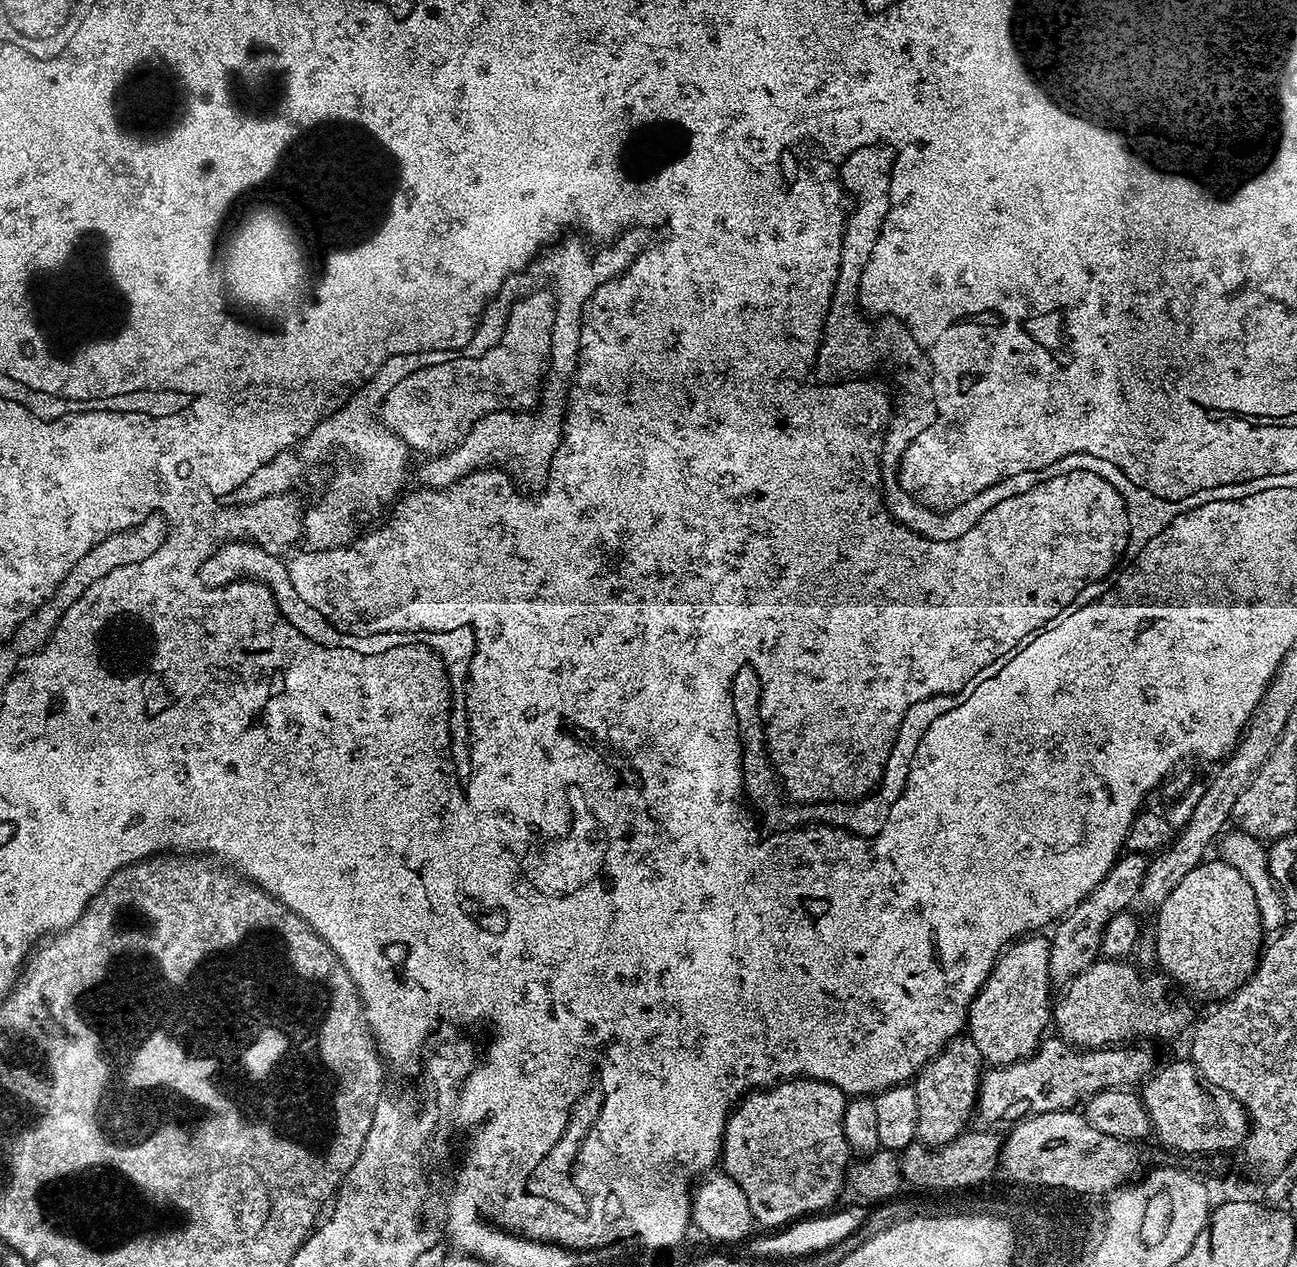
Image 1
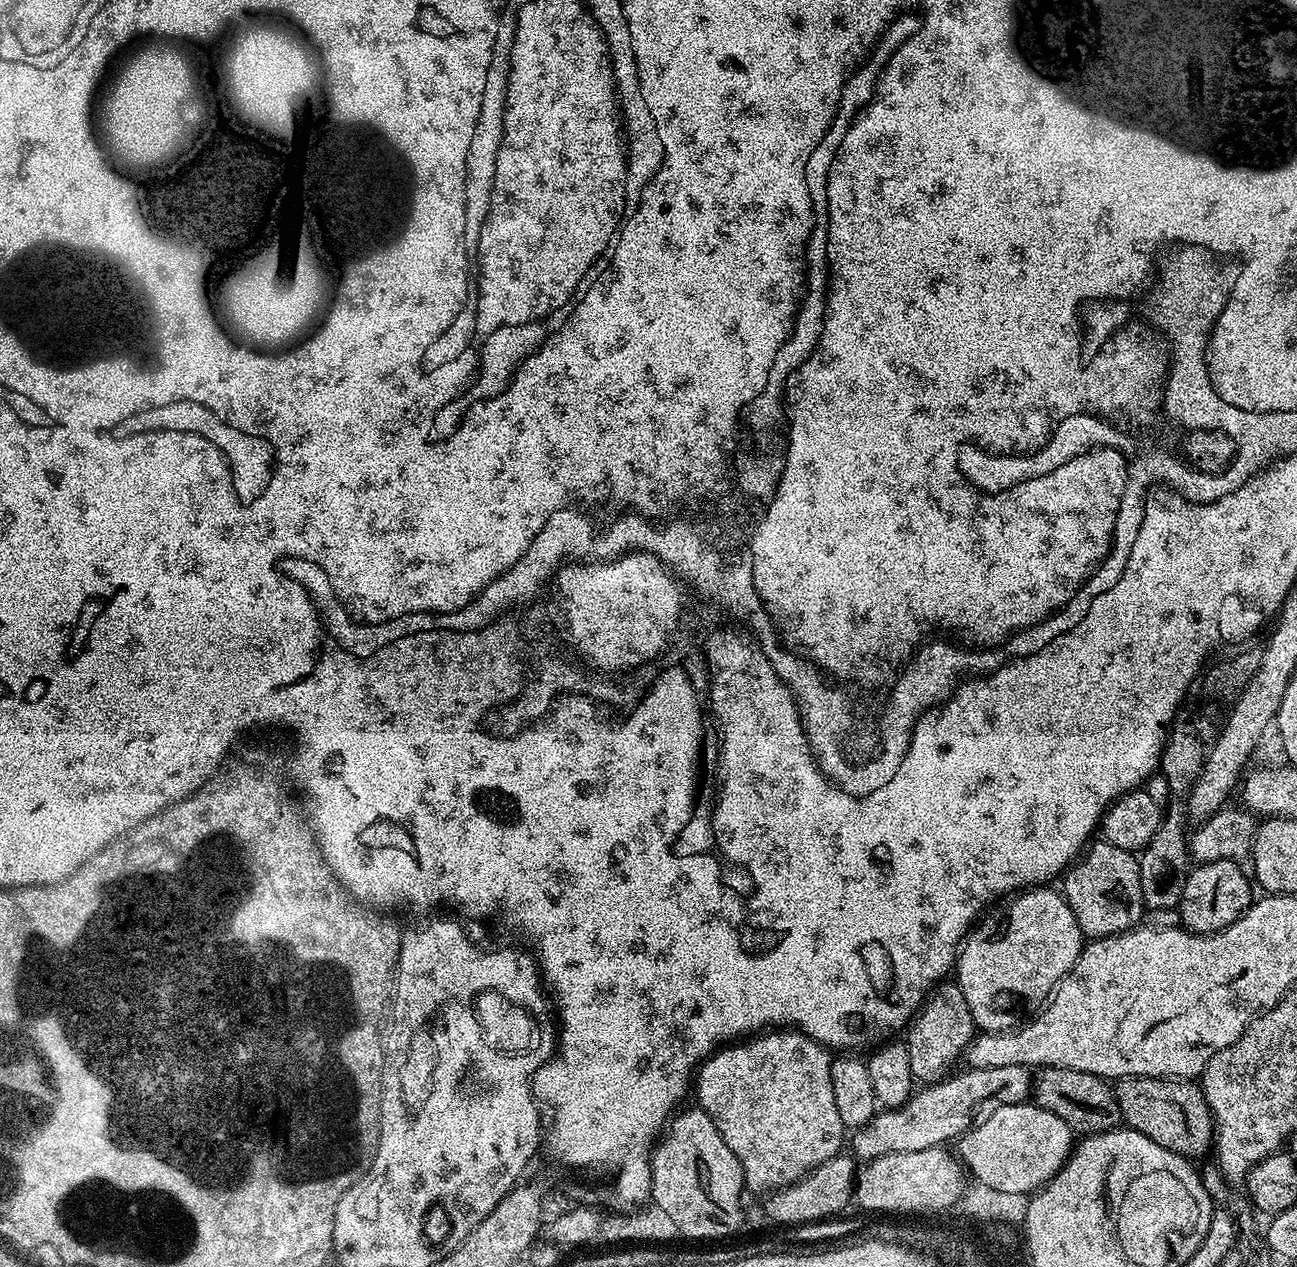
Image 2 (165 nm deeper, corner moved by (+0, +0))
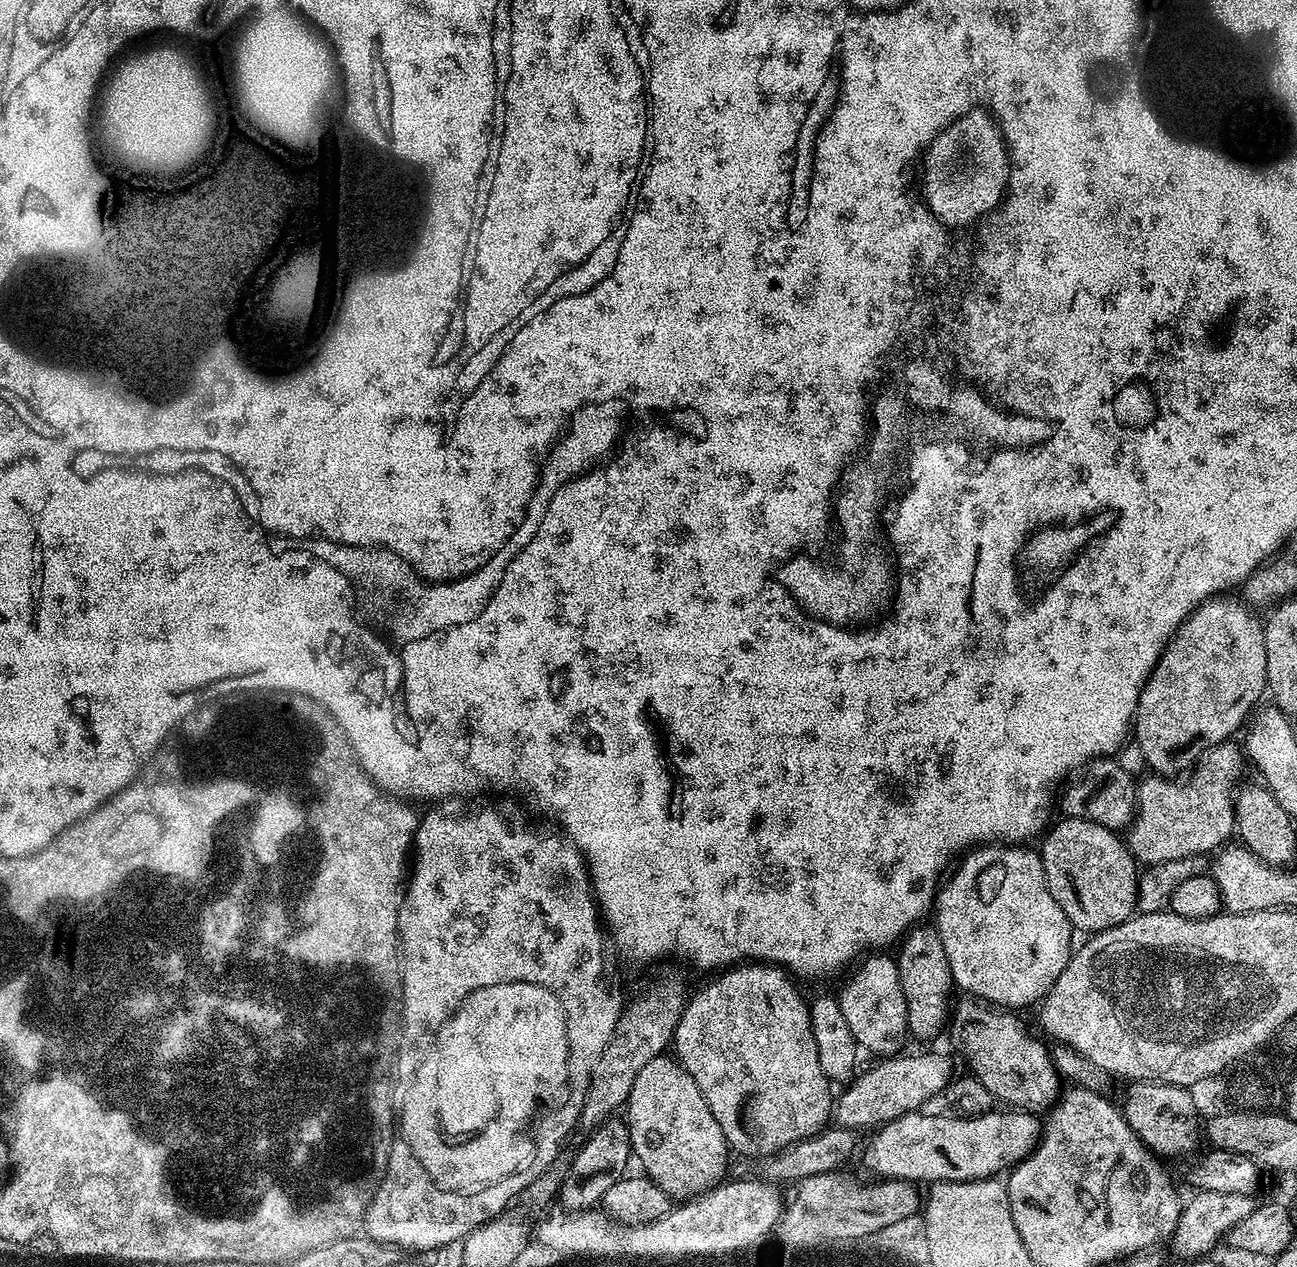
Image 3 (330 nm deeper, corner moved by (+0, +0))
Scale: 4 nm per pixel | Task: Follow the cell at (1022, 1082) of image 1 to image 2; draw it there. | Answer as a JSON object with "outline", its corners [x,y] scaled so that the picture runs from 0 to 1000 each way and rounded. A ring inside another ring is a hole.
{"outline":[[[785,841],[746,843],[742,845],[738,849],[732,848],[716,855],[710,858],[712,859],[710,862],[709,860],[704,861],[703,865],[695,873],[676,877],[675,880],[671,882],[671,886],[656,894],[656,912],[661,916],[668,917],[680,914],[680,911],[684,909],[701,909],[730,904],[730,900],[736,901],[750,890],[753,883],[753,877],[758,873],[759,868],[768,868],[765,870],[769,872],[784,871],[783,858],[791,849],[790,844]]]}

